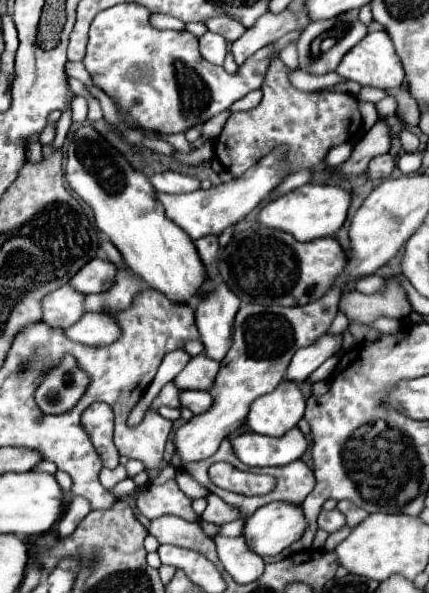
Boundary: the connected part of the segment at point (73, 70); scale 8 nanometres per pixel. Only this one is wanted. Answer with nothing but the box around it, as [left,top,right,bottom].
[66,62,94,86]

